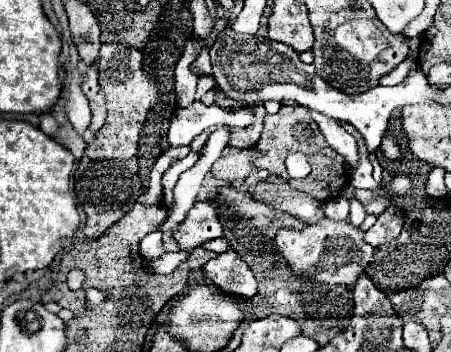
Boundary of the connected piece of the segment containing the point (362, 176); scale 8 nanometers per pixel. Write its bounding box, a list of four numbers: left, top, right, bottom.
[341,123,387,197]

